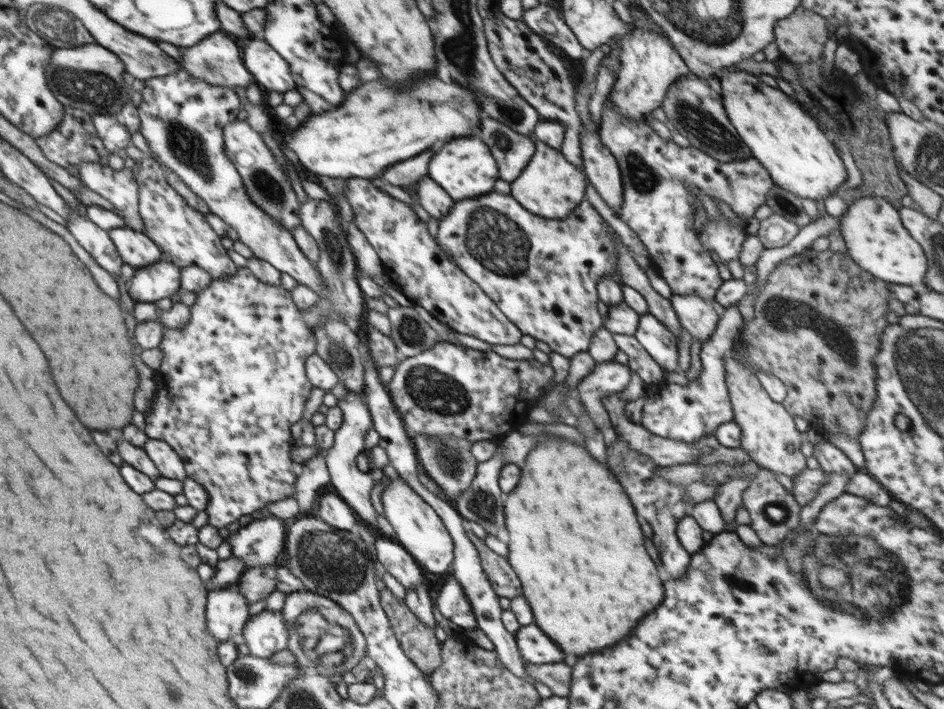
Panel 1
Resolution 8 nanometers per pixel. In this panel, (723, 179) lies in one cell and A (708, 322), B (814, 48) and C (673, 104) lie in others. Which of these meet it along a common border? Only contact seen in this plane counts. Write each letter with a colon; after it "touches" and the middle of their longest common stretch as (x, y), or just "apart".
A: touches (693, 293)
B: apart
C: touches (717, 159)

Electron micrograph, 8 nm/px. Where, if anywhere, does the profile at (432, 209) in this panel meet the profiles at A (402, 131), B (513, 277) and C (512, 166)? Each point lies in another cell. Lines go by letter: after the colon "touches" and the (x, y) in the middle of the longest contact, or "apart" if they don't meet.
A: apart
B: touches (448, 212)
C: apart

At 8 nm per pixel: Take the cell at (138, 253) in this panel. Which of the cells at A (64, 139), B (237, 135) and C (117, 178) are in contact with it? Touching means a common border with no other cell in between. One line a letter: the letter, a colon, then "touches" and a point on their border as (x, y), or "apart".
A: apart
B: apart
C: touches (134, 229)

